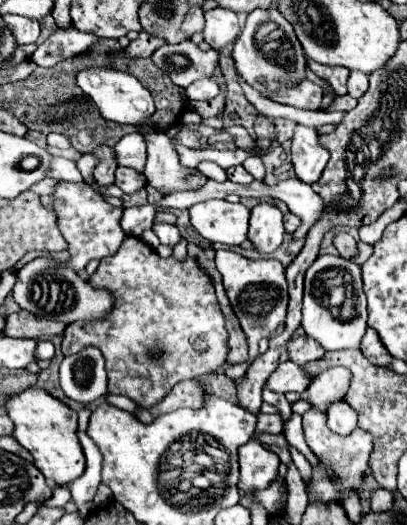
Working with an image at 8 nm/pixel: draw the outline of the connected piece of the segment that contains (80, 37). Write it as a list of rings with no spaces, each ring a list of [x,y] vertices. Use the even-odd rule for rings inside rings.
[[[67,28],[67,30],[55,30],[37,50],[33,52],[31,60],[37,66],[43,68],[53,68],[61,60],[73,58],[81,52],[87,52],[99,38],[95,38],[89,32],[79,32],[77,28]]]

